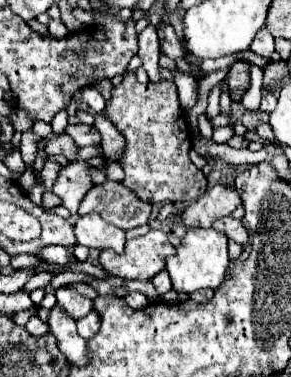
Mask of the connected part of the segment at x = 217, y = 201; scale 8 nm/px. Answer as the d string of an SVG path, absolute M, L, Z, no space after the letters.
M215 185L183 211L183 223L187 227L211 227L213 221L231 215L239 205L241 197L235 187Z

